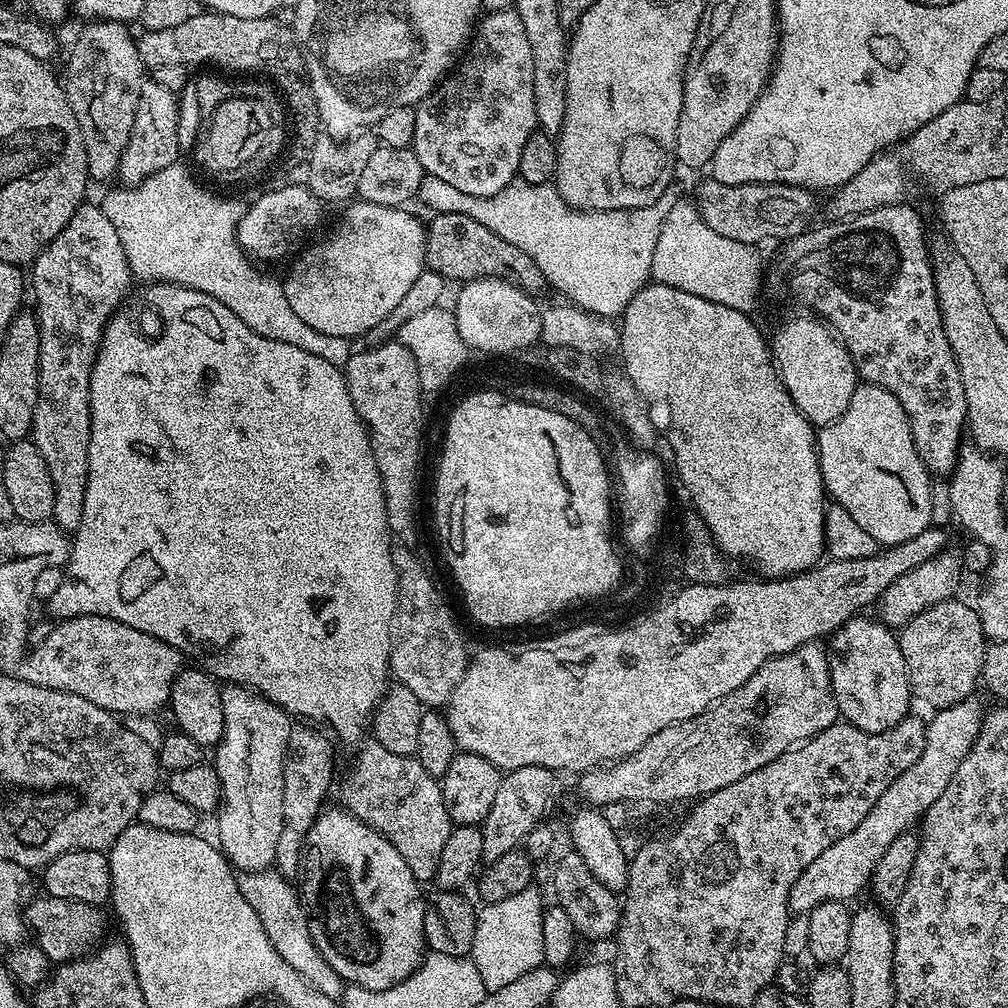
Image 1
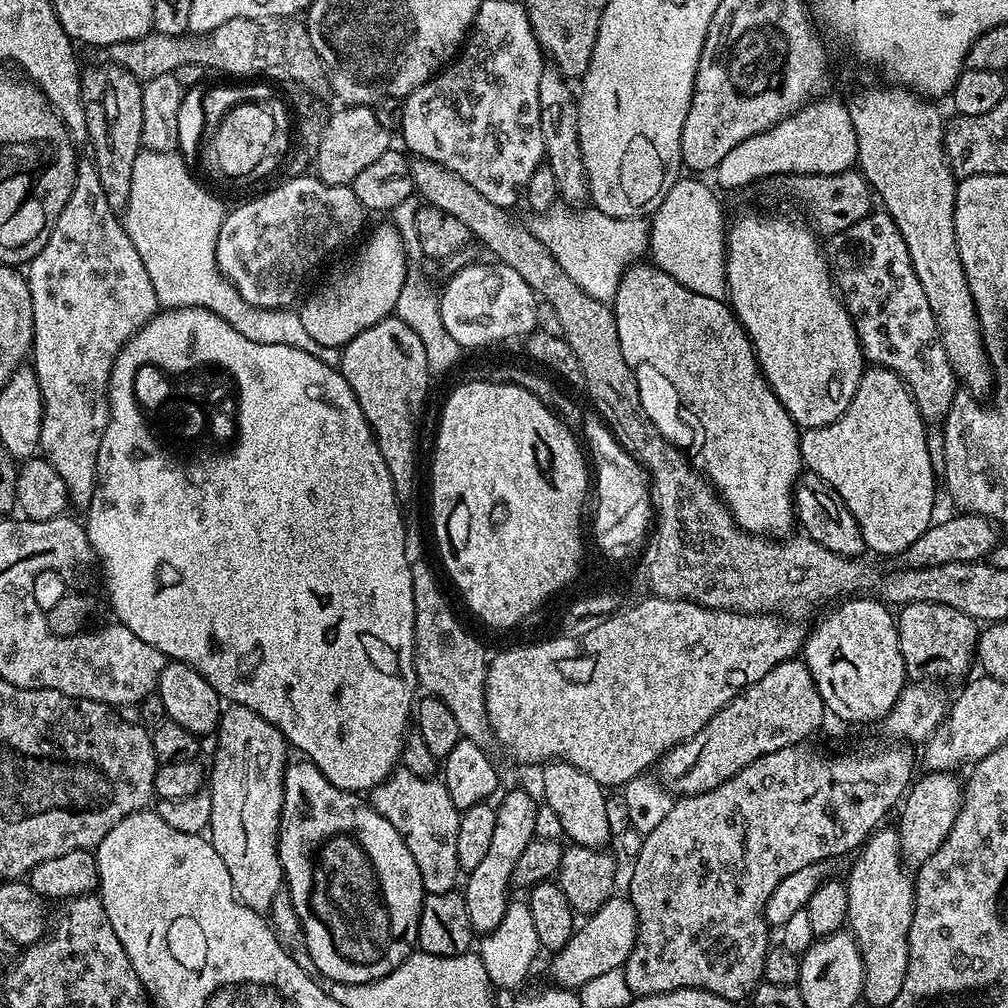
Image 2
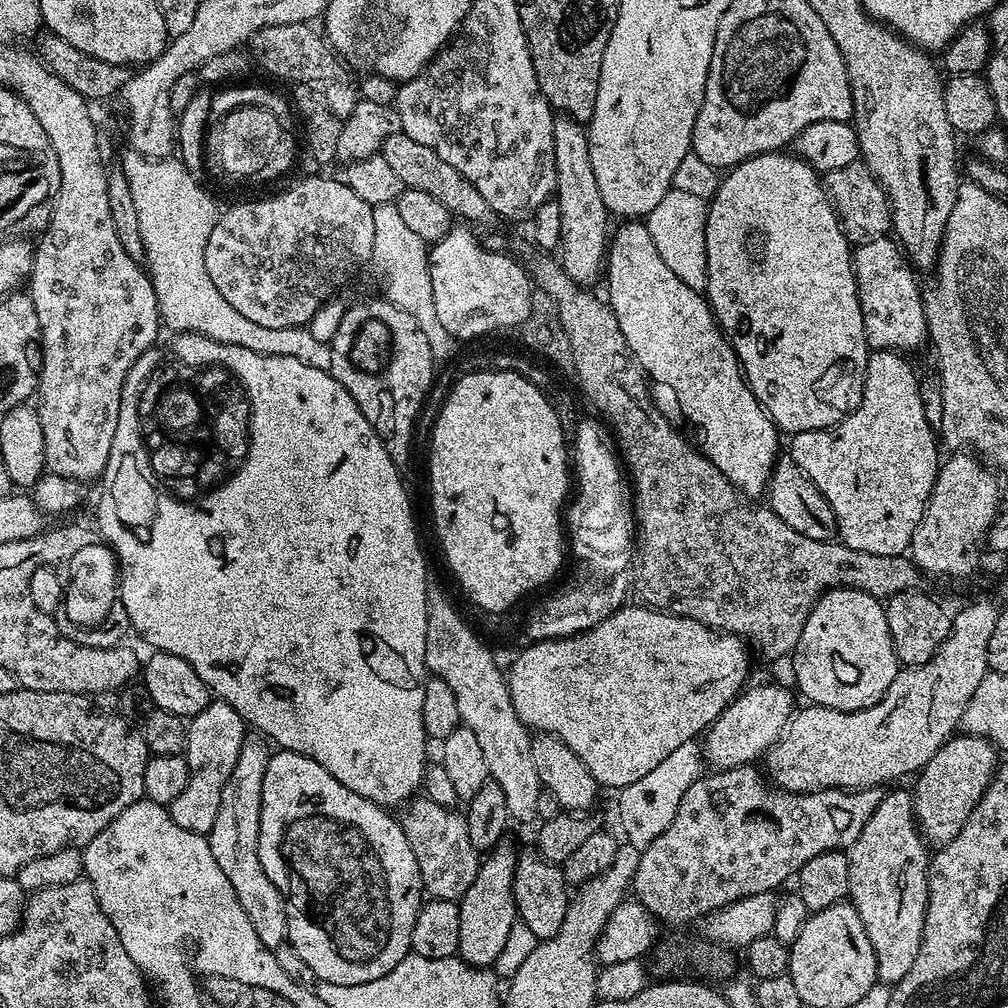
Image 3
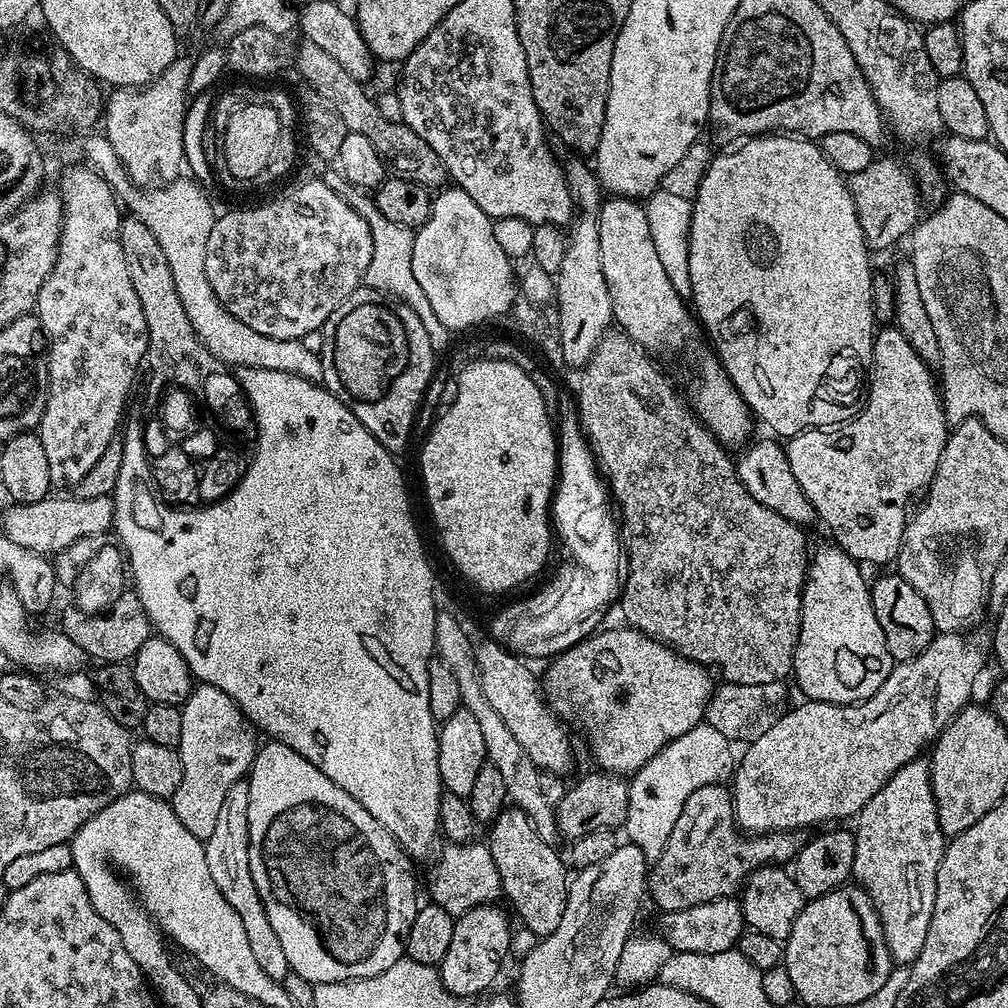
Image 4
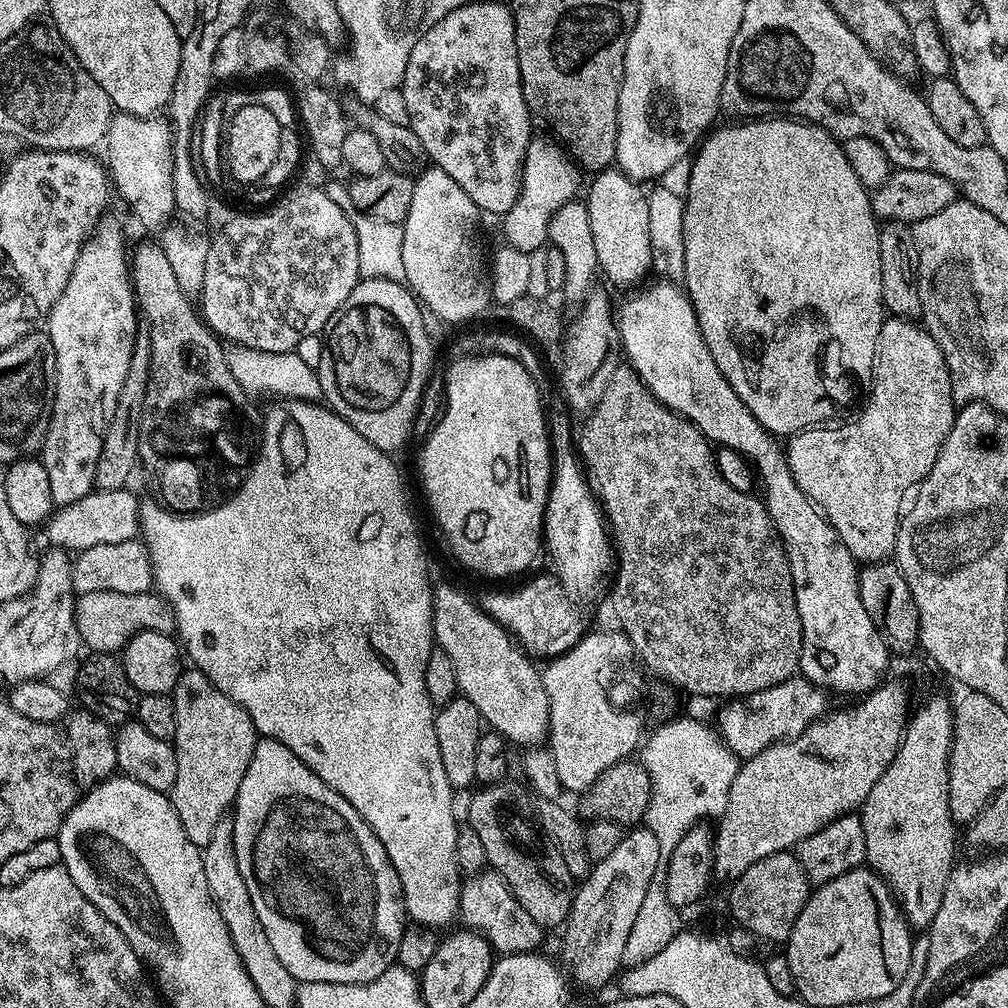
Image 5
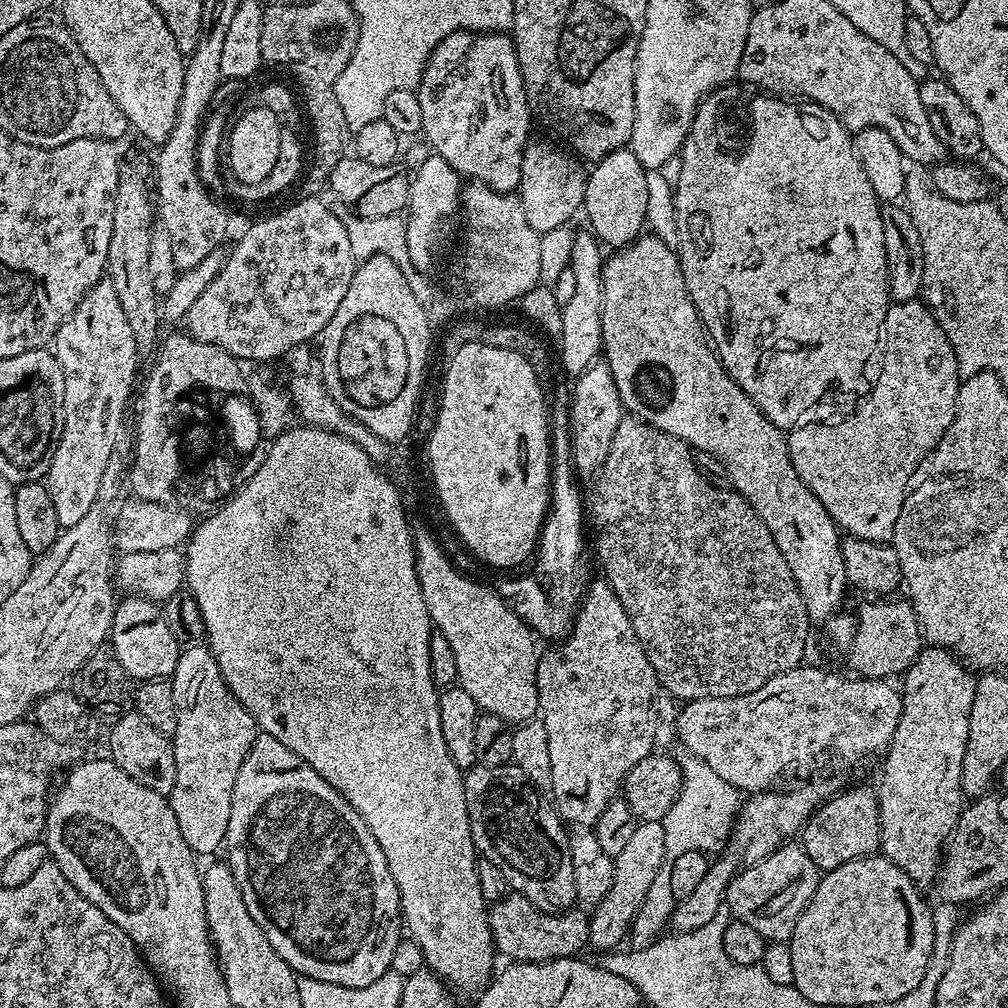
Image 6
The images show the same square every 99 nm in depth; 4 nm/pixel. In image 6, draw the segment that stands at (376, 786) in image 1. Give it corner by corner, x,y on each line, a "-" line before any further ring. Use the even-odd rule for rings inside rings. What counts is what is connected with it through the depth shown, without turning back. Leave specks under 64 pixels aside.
515,894
505,895
503,900
495,901
491,905
488,912
488,929
492,932
492,943
495,951
500,952
504,956
509,956
507,959
512,962
521,964
541,964
542,962
550,962
558,958
566,958
567,956
575,957
588,944
588,921
589,917
584,916
580,910
569,910
559,914
549,914
539,912
531,902
524,896

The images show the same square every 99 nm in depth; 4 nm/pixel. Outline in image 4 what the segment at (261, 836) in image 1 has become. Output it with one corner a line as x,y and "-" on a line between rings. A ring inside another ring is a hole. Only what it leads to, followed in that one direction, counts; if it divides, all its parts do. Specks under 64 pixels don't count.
243,779
230,786
225,800
222,801
222,811
218,814
214,831
211,832
210,838
204,841
206,866
210,866
210,878
214,878
214,886
222,890
222,898
226,898
226,902
234,906
234,914
242,918
242,930
246,930
246,942
250,942
250,951
254,953
258,966
262,966
262,970
266,970
270,978
284,982
287,981
287,976
290,976
286,954
282,954
282,946
270,927
270,918
266,918
258,886
254,886
254,877
250,875
246,806
250,806
250,790
247,779

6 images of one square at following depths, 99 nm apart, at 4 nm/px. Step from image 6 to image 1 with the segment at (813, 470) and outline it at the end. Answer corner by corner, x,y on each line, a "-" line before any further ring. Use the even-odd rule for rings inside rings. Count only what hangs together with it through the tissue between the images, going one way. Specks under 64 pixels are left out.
857,383
850,406
846,406
846,410
834,422
819,429
816,451
820,454
820,473
827,495
835,503
841,504
846,514
850,514
850,518
854,518
854,522
858,522
858,526
862,526
862,530
866,530
866,534
870,534
877,545
901,544
922,534
922,530
931,525
930,473
914,446
906,410
902,410
902,402
898,402
890,390

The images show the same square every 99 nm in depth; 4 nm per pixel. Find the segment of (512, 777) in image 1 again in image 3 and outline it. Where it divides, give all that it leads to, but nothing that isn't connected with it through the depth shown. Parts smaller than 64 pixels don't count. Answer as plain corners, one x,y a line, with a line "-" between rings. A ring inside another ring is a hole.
501,842
487,853
480,861
480,869
470,882
470,890
460,897
460,917
458,918
459,957
476,968
495,965
498,954
502,954
502,946
506,946
506,938
512,927
518,923
516,899
514,898
514,874
518,852

